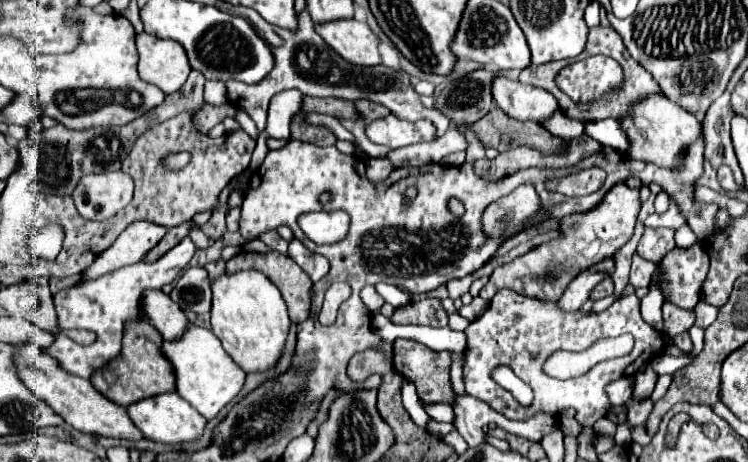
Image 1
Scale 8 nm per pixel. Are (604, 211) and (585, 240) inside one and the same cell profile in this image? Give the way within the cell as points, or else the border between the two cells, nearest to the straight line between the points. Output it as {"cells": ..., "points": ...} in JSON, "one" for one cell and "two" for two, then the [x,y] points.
{"cells":"one","points":[[587,229]]}

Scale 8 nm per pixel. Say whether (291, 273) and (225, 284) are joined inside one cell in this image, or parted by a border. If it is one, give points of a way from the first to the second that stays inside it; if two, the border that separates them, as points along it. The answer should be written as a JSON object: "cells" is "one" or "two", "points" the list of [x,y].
{"cells":"two","points":[[226,272],[232,274],[236,273],[236,271],[257,269],[264,273],[264,275],[267,275],[270,281],[280,290],[287,305],[291,322]]}

